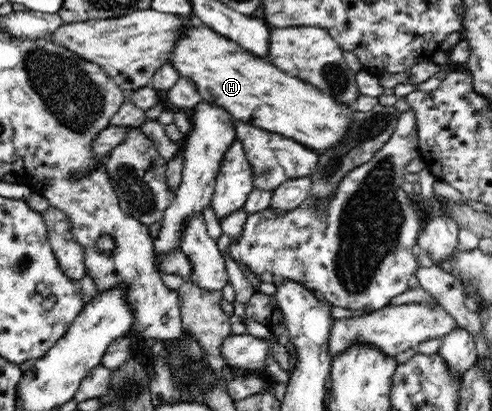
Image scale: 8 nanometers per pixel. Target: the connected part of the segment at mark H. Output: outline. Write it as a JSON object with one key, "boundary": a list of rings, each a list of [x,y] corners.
{"boundary":[[[196,22],[183,29],[171,55],[169,63],[180,76],[193,81],[202,102],[223,108],[235,120],[297,141],[317,153],[335,149],[348,135],[354,107],[340,105],[327,93],[284,73],[207,25]]]}

